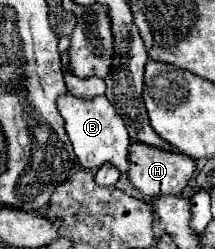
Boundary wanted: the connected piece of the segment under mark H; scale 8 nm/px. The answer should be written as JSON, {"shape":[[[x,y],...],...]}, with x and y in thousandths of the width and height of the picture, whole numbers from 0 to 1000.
{"shape":[[[623,570],[605,586],[605,618],[595,618],[595,643],[605,643],[605,683],[595,683],[595,715],[605,731],[679,787],[707,787],[707,795],[735,795],[753,779],[837,779],[884,707],[902,699],[912,683],[912,651],[874,627],[847,627],[847,618],[819,618],[819,610],[791,610],[791,602],[753,602],[753,594],[716,594],[716,586],[679,586],[660,570]]]}

